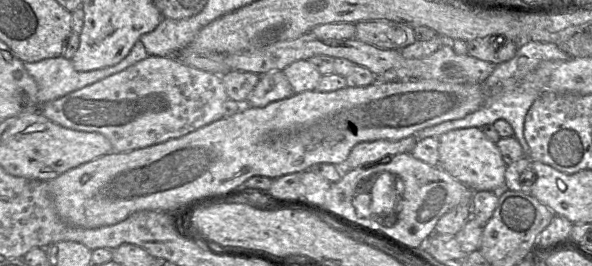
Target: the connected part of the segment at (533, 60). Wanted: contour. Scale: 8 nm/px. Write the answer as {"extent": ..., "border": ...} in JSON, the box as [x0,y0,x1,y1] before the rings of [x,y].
{"extent":[415,41,572,158],"border":[[[527,41],[518,44],[516,55],[509,61],[496,65],[495,70],[484,83],[485,102],[476,111],[469,113],[463,118],[449,120],[440,124],[430,126],[418,131],[415,135],[417,142],[427,137],[439,137],[442,134],[461,128],[492,125],[498,119],[506,120],[514,130],[514,137],[519,141],[524,156],[530,158],[530,148],[524,137],[524,121],[528,110],[536,98],[543,92],[533,88],[531,82],[524,81],[524,78],[533,72],[542,62],[545,61],[567,61],[572,57],[561,50],[557,44]]]}

